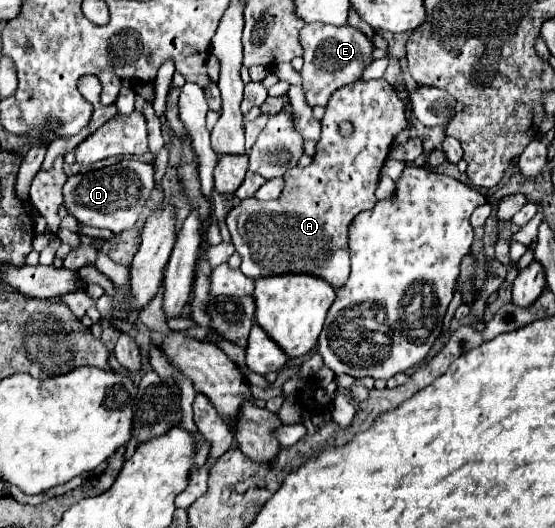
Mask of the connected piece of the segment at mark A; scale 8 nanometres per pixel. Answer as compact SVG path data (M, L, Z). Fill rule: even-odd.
M385 79L357 81L337 89L327 107L325 117L321 119L321 139L317 141L317 153L309 167L293 167L285 173L285 189L279 199L259 201L255 197L243 199L227 213L227 227L231 231L231 239L235 251L241 255L241 271L251 277L267 277L281 275L289 271L305 271L311 275L319 275L329 279L333 287L341 287L349 277L349 247L347 247L347 227L355 215L365 209L371 209L375 199L375 189L379 183L381 167L389 155L395 135L407 125L405 121L405 105L397 99L391 85ZM349 121L353 125L351 135L341 135L339 125Z

